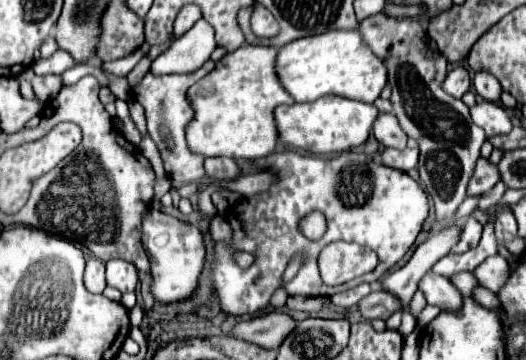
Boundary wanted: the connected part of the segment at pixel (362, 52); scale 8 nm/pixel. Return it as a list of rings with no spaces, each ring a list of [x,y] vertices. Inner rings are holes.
[[[326,31],[284,45],[276,57],[276,73],[282,87],[298,103],[316,101],[324,95],[374,103],[386,85],[386,67],[382,59],[362,43],[358,31]]]

